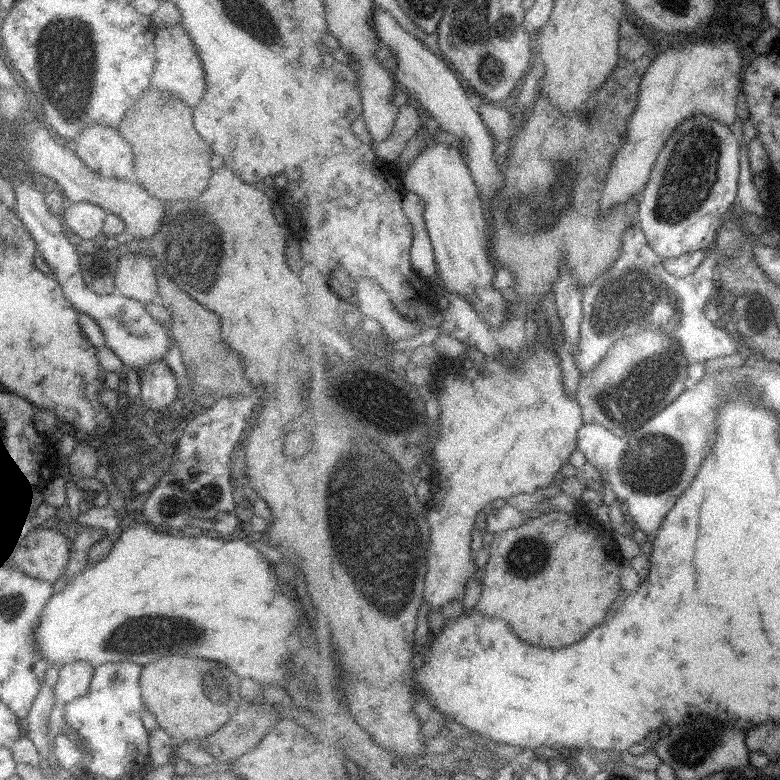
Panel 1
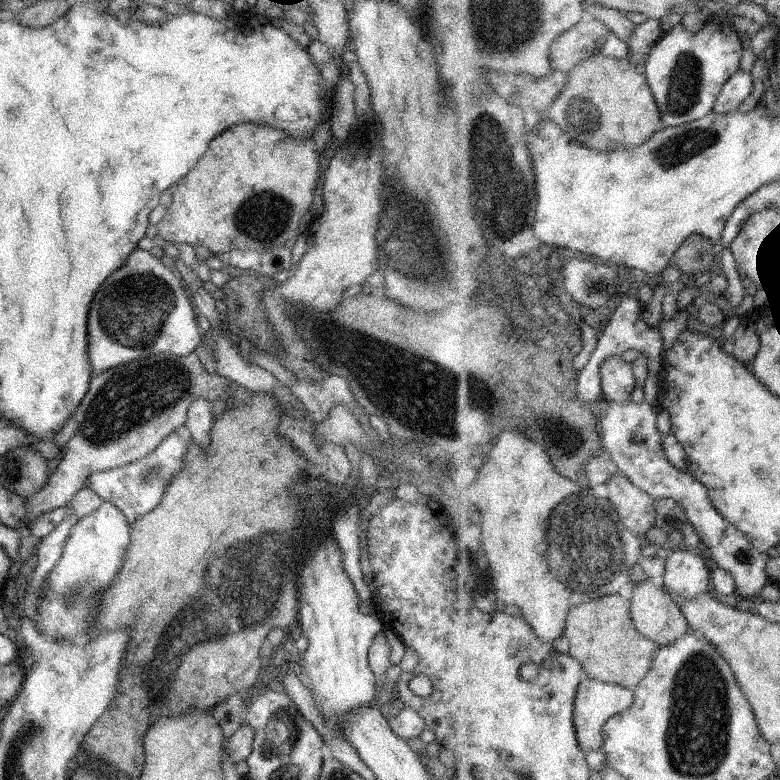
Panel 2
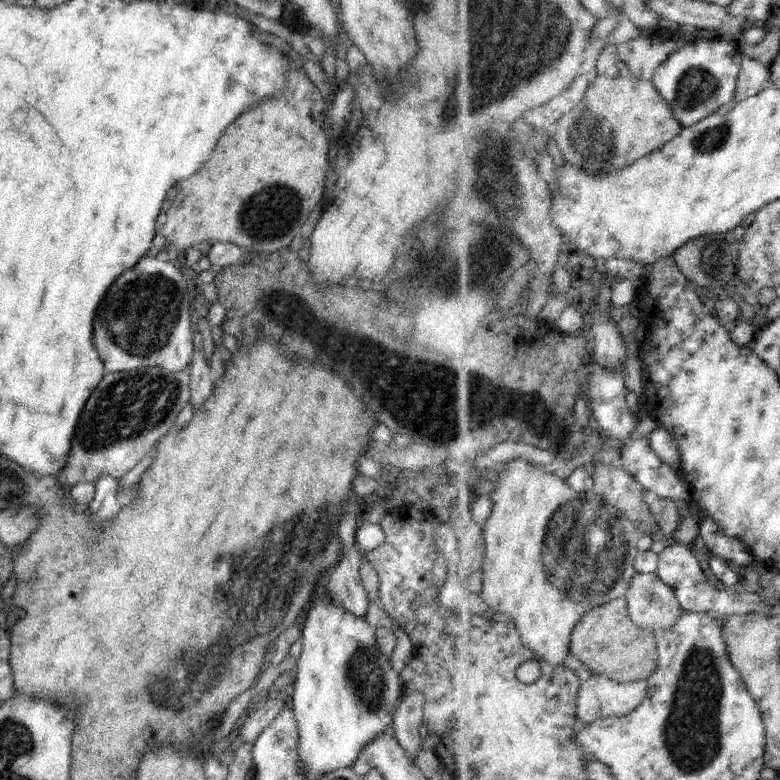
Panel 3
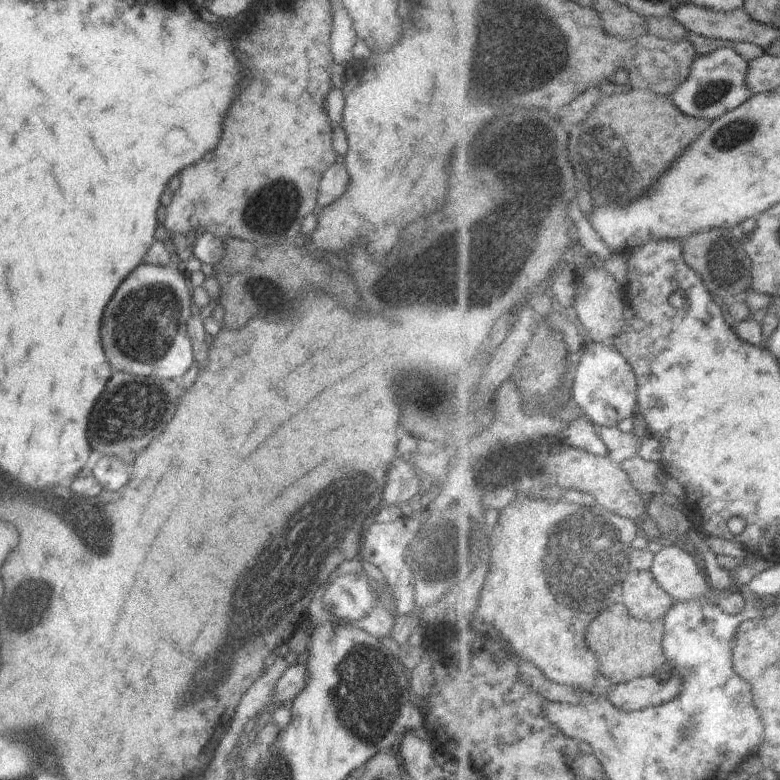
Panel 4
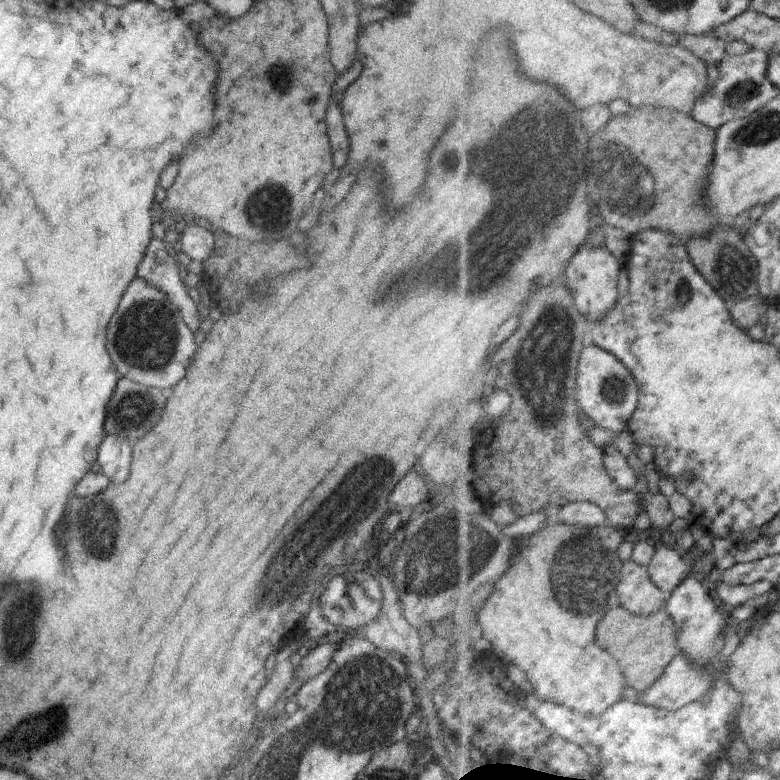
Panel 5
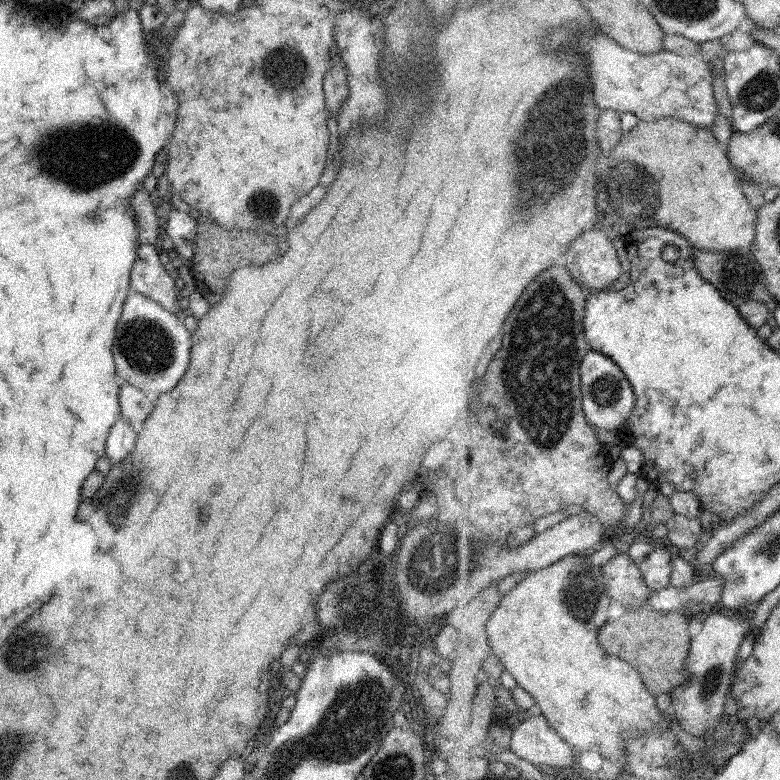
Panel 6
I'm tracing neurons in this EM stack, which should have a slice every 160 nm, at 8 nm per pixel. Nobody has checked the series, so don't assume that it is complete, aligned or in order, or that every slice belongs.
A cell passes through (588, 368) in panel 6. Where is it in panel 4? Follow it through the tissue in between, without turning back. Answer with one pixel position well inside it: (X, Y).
(604, 384)

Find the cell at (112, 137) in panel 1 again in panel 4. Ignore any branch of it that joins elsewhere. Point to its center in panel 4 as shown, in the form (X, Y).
(644, 599)

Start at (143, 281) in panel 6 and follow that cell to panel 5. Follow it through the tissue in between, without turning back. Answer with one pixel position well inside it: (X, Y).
(157, 268)

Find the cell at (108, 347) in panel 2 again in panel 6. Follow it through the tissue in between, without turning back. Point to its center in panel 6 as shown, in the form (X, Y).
(151, 349)

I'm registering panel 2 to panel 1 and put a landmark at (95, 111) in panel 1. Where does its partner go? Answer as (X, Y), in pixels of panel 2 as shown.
(677, 677)

